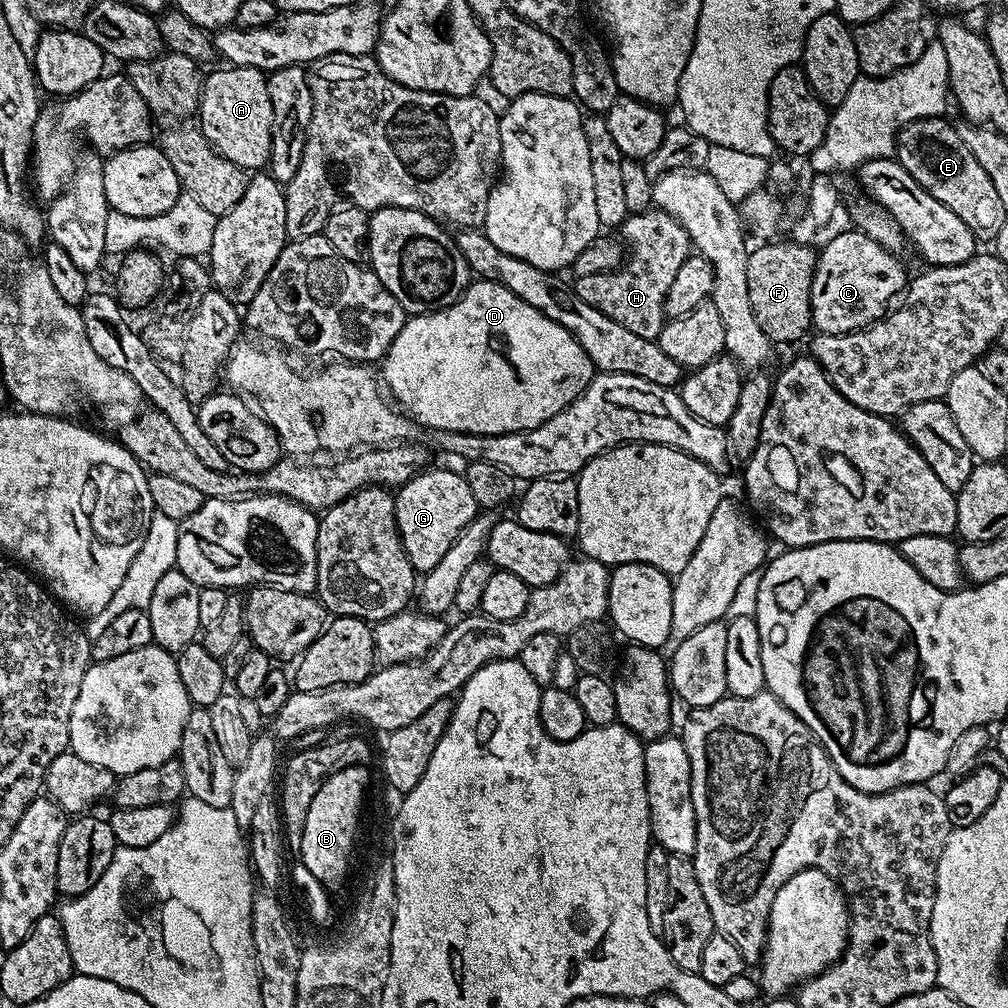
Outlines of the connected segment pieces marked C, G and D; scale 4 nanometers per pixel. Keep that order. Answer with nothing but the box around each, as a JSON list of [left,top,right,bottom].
[[810,231,906,336],[395,468,478,574],[382,278,594,436]]

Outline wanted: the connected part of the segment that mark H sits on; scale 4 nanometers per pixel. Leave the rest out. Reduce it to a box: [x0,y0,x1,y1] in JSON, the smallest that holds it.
[574,210,690,340]

